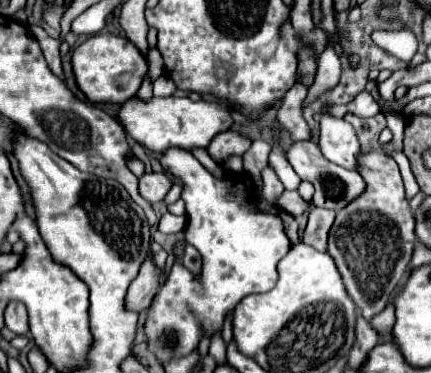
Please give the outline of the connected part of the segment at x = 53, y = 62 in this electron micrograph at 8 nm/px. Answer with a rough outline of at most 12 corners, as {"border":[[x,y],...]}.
{"border":[[31,25],[43,55],[59,79],[65,79],[59,41],[51,39],[39,25]]}

